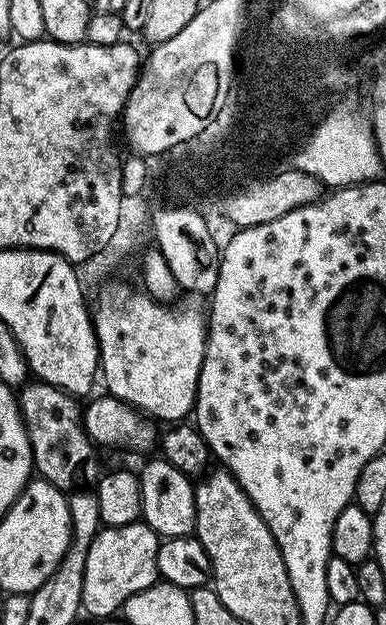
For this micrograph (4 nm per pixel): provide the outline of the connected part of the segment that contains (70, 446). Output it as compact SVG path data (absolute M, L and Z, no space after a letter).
M40 380L26 381L25 385L20 387L16 400L31 444L34 471L44 481L63 492L84 487L88 483L85 481L94 477L93 461L97 458L97 450L81 423L82 403L77 403L80 401L66 390L57 390L51 384Z

